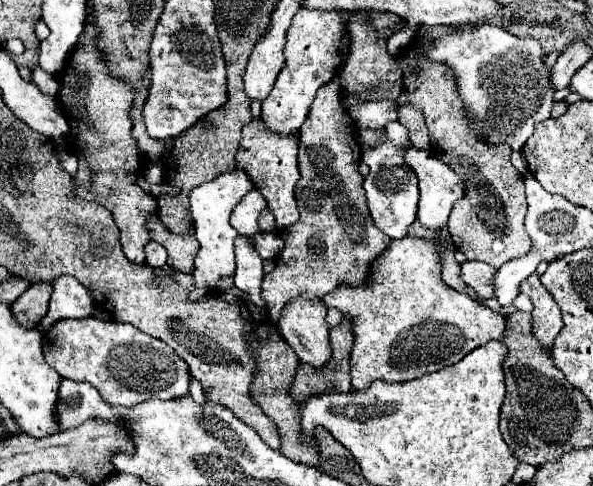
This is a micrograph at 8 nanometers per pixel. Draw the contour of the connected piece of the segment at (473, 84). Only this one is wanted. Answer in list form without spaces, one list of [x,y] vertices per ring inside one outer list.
[[[463,25],[457,31],[435,37],[415,47],[417,55],[451,67],[459,99],[471,119],[471,131],[487,143],[507,143],[521,149],[531,137],[535,123],[551,117],[553,93],[551,69],[543,61],[543,47],[537,39],[519,39],[499,25]]]

